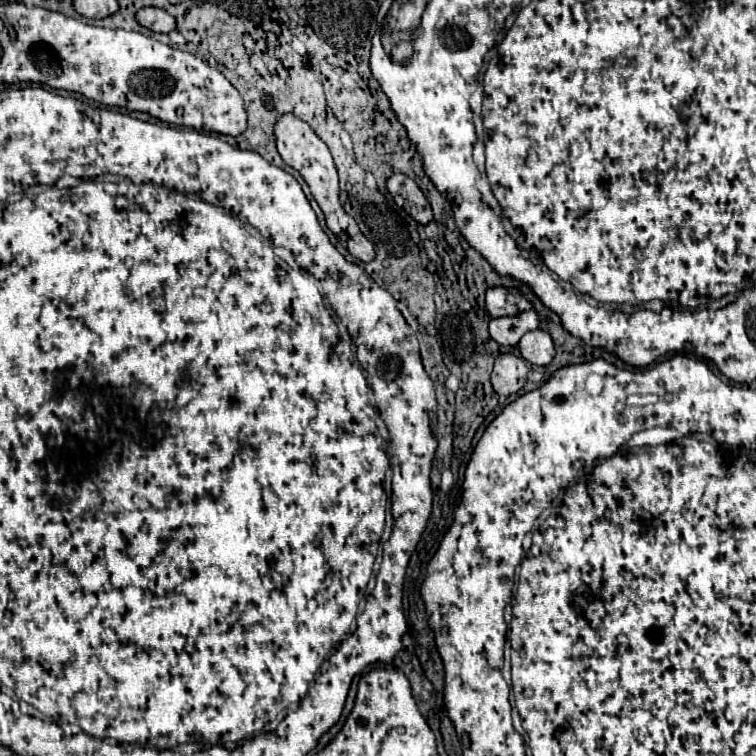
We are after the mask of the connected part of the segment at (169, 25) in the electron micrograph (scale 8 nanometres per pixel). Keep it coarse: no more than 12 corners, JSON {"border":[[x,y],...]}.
{"border":[[161,8],[137,12],[141,26],[171,34],[177,28],[175,18]]}

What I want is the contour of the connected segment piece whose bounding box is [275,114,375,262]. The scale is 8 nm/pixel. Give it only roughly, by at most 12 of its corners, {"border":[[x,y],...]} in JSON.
{"border":[[293,114],[275,124],[277,150],[307,182],[327,228],[363,260],[373,244],[339,200],[329,148]]}

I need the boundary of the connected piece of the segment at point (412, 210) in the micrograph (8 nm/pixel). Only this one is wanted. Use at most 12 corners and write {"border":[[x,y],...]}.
{"border":[[393,174],[387,188],[419,224],[433,220],[419,186],[405,174]]}

